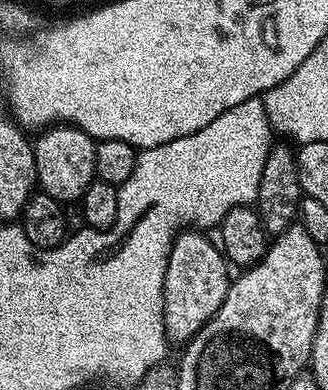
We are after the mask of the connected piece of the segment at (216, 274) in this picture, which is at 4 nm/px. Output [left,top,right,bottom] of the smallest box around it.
[164,230,232,346]

